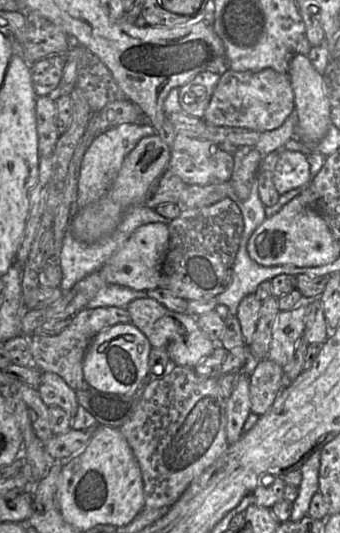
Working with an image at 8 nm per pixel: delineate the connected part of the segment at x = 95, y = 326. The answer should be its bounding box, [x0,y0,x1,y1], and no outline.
[28,308,131,389]

